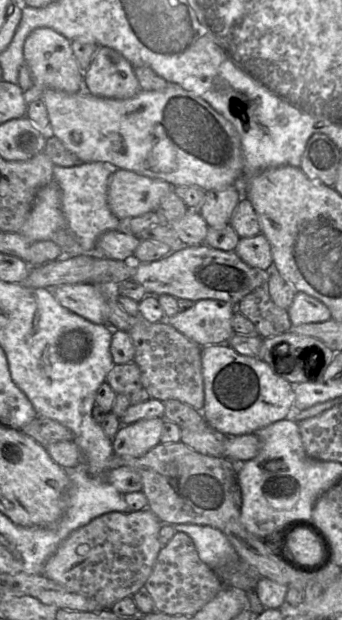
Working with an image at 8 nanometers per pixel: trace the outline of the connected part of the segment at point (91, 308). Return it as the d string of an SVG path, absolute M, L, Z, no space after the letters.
M62 284L51 290L63 307L93 323L108 325L108 305L98 284Z

